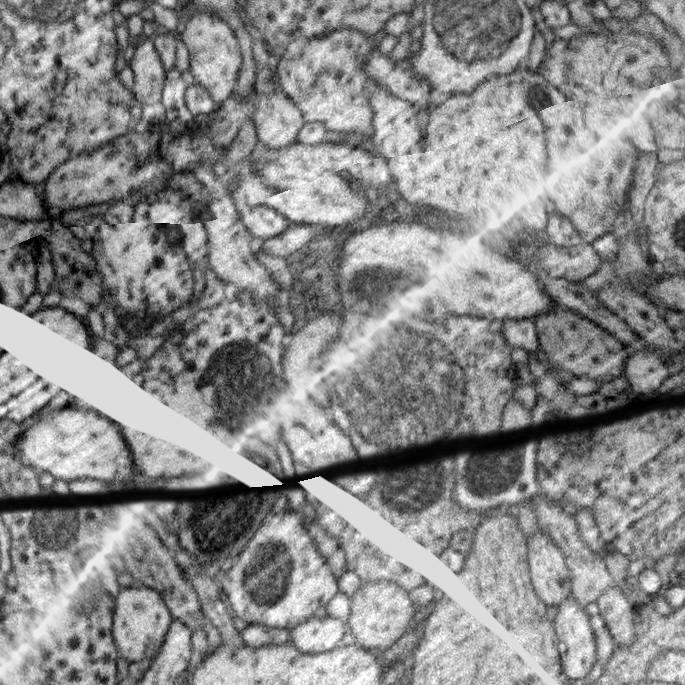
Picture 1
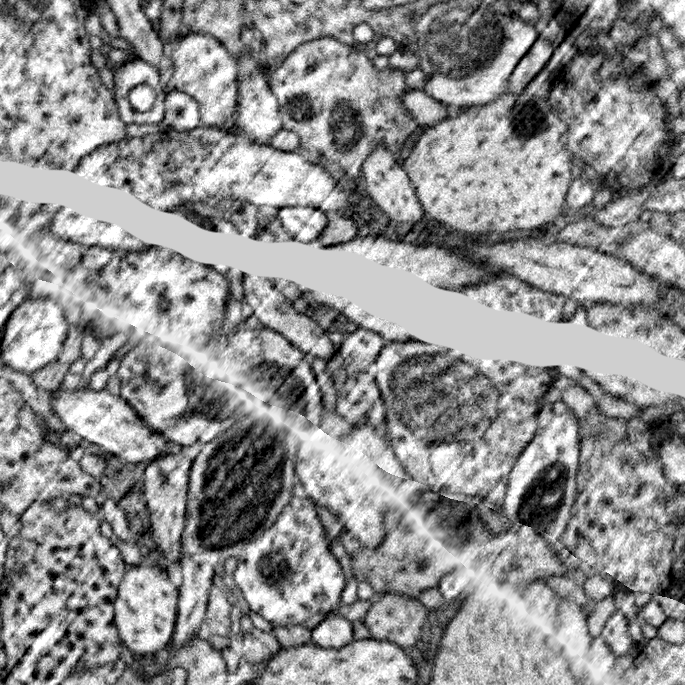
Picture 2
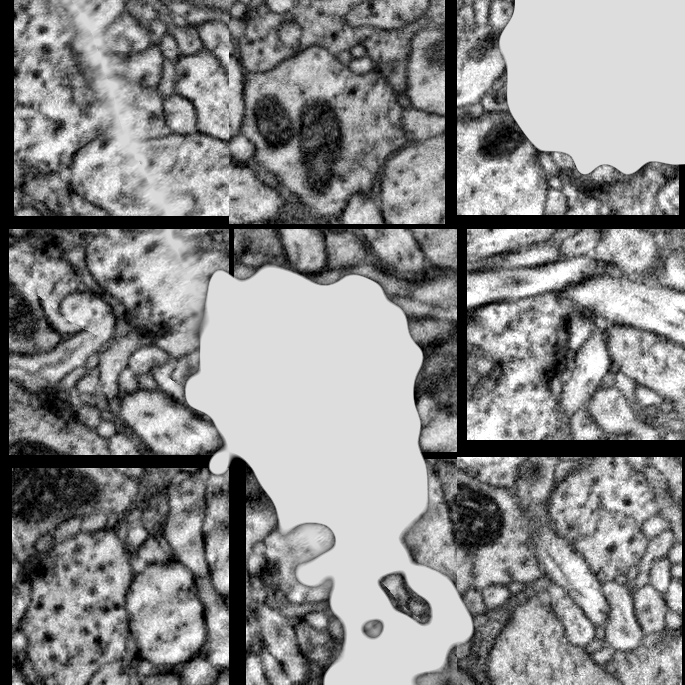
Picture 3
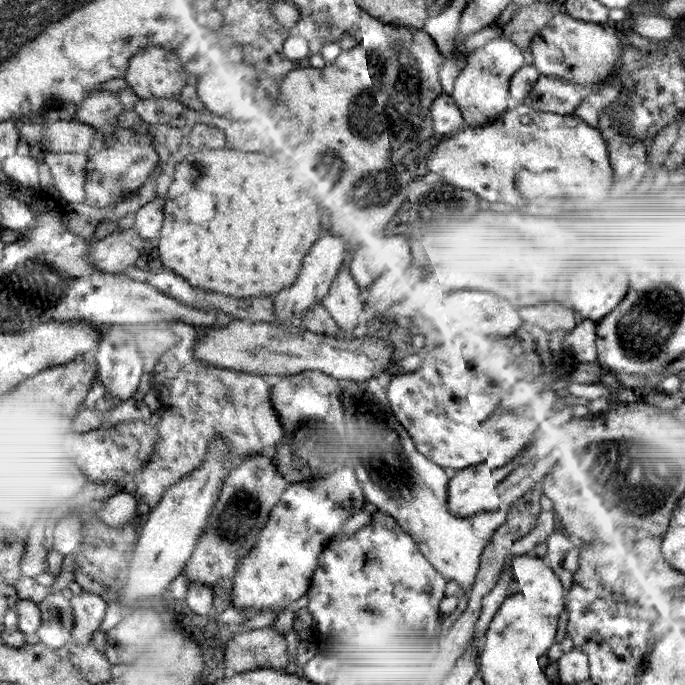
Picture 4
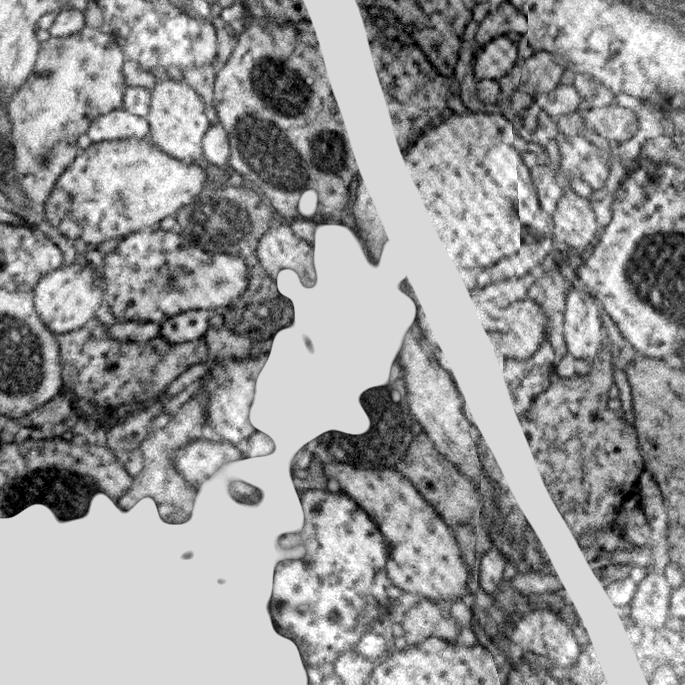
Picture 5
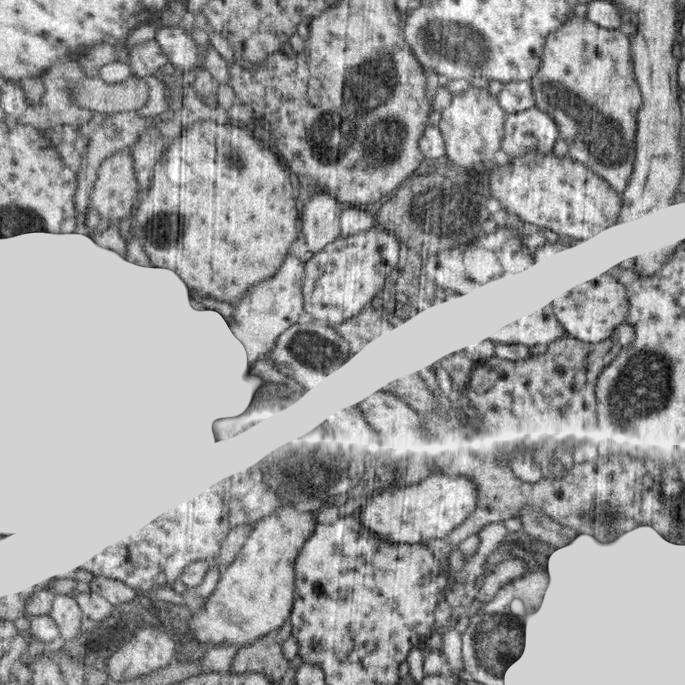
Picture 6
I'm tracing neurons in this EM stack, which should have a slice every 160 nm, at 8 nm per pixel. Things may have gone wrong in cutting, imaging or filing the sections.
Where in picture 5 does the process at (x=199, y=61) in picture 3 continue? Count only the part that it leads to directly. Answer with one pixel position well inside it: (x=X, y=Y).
(x=177, y=118)

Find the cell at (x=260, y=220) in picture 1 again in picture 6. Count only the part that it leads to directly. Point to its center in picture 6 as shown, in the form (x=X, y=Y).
(x=345, y=278)

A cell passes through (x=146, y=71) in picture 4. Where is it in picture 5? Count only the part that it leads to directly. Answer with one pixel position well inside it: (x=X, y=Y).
(x=540, y=73)

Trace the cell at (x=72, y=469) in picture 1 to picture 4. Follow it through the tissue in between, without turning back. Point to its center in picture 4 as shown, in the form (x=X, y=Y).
(x=486, y=488)

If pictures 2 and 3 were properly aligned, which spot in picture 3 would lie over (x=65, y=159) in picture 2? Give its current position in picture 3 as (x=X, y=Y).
(x=58, y=149)

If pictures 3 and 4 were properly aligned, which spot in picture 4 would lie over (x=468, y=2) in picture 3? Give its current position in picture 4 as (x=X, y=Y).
(x=222, y=11)

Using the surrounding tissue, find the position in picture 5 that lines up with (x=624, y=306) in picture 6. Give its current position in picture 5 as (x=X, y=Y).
(x=43, y=286)

